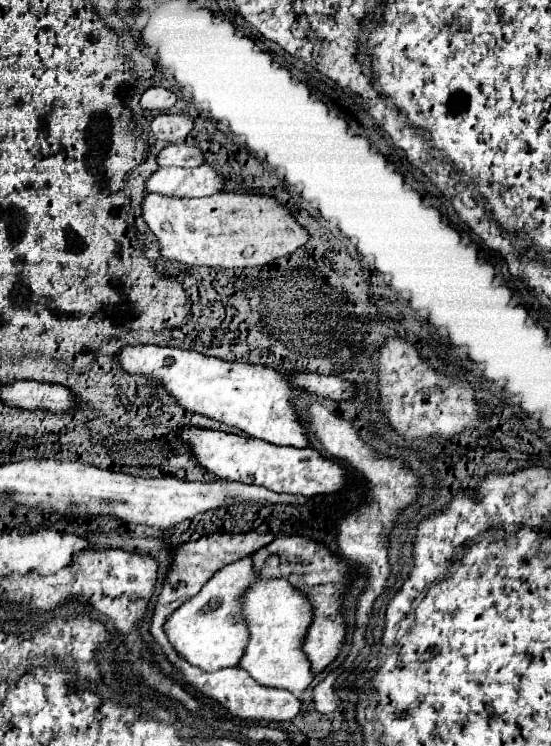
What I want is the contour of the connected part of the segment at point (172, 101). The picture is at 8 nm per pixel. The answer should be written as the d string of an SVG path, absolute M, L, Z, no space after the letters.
M150 87L142 99L140 99L144 109L156 109L156 111L168 111L170 107L176 105L176 95L164 87Z

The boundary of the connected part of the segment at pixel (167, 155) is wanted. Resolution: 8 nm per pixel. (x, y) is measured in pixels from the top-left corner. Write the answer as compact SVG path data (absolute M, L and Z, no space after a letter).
M172 143L166 149L162 149L160 155L158 155L160 167L168 167L168 165L198 167L204 161L206 161L204 153L196 145L188 145L188 143Z

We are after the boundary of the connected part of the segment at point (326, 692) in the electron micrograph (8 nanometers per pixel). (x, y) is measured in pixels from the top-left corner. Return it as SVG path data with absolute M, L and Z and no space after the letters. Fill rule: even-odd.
M330 671L328 677L314 687L314 707L318 713L332 713L338 707L338 695L334 693L334 683L338 671Z

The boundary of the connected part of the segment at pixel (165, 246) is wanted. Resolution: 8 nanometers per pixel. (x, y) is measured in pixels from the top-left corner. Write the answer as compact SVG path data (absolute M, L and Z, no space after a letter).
M150 193L144 203L144 221L160 241L164 259L206 267L256 267L284 257L306 245L308 231L292 217L290 209L274 197L252 193L216 193L210 197L164 197Z

